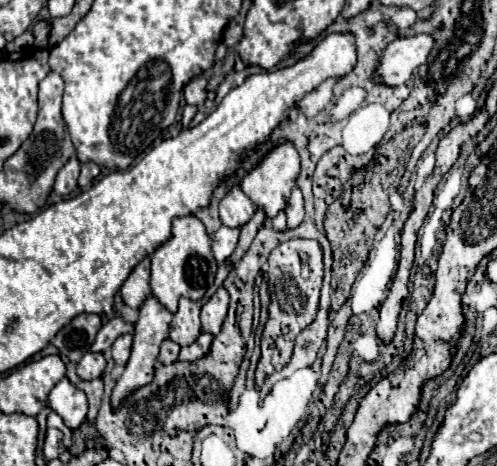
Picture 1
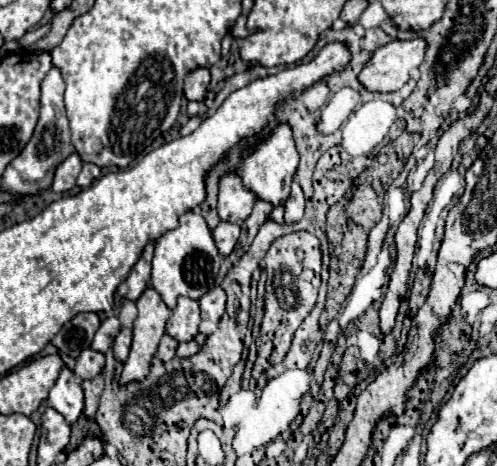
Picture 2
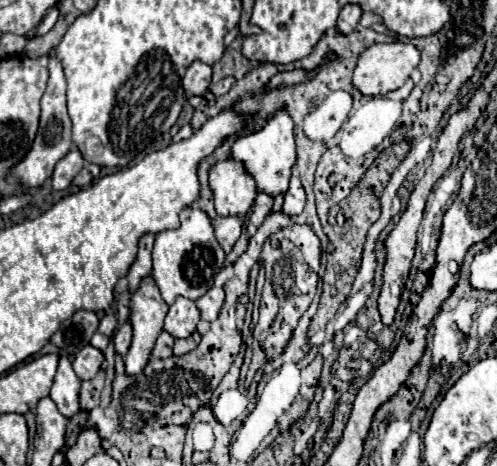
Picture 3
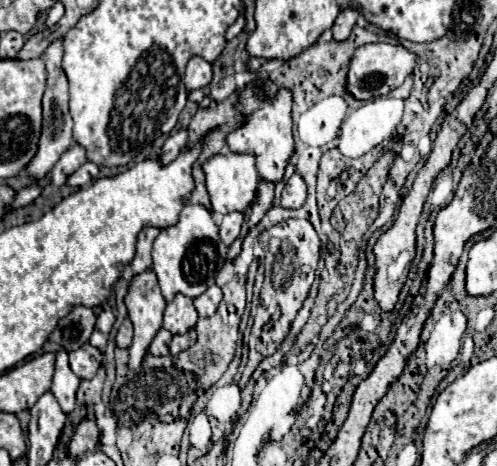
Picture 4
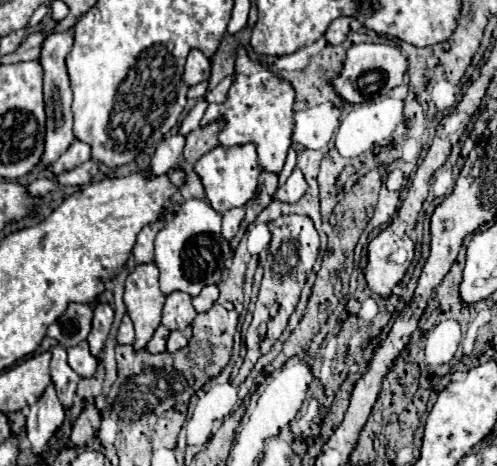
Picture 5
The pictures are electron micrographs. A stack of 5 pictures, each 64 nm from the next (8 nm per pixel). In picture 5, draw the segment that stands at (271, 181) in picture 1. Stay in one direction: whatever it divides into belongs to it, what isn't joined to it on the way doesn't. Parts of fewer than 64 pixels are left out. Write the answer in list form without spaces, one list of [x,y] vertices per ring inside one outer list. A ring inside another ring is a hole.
[[[244,46],[236,50],[236,76],[228,90],[228,96],[222,104],[210,104],[200,126],[208,126],[212,122],[222,122],[222,130],[218,132],[218,140],[222,146],[236,146],[252,142],[258,150],[258,162],[266,172],[280,172],[286,160],[286,152],[290,148],[292,136],[292,104],[294,92],[288,80],[280,80],[280,76],[272,70],[270,64],[252,60]]]

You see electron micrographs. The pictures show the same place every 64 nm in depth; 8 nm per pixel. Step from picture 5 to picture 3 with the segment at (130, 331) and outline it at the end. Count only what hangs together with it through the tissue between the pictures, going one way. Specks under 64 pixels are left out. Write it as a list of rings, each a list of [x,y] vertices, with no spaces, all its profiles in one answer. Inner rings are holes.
[[[124,322],[118,328],[116,336],[114,336],[114,348],[116,348],[116,352],[124,356],[128,352],[128,348],[130,348],[130,342],[132,342],[132,326],[128,322]]]

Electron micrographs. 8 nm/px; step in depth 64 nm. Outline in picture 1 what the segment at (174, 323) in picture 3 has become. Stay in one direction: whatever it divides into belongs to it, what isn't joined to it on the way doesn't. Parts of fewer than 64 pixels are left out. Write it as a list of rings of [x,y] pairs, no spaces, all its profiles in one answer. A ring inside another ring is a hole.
[[[180,298],[180,308],[170,322],[170,340],[180,346],[196,342],[200,334],[200,304],[188,298]]]

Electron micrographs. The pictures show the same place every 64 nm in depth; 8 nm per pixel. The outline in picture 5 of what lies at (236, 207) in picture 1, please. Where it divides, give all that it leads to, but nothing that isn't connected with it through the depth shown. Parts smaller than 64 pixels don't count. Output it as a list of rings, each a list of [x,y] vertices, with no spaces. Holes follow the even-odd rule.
[[[240,144],[240,148],[224,148],[216,146],[210,152],[206,152],[196,164],[194,172],[200,176],[206,200],[216,212],[226,212],[234,206],[244,206],[254,194],[258,186],[258,176],[262,172],[258,164],[258,154],[252,144]]]

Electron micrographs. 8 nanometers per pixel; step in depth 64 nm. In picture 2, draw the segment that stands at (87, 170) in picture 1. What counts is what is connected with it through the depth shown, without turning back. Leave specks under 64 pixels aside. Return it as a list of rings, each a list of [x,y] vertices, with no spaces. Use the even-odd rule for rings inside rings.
[[[84,164],[84,168],[82,168],[76,184],[82,186],[82,188],[86,188],[86,186],[90,186],[98,176],[100,176],[100,168],[98,168],[96,164]]]

